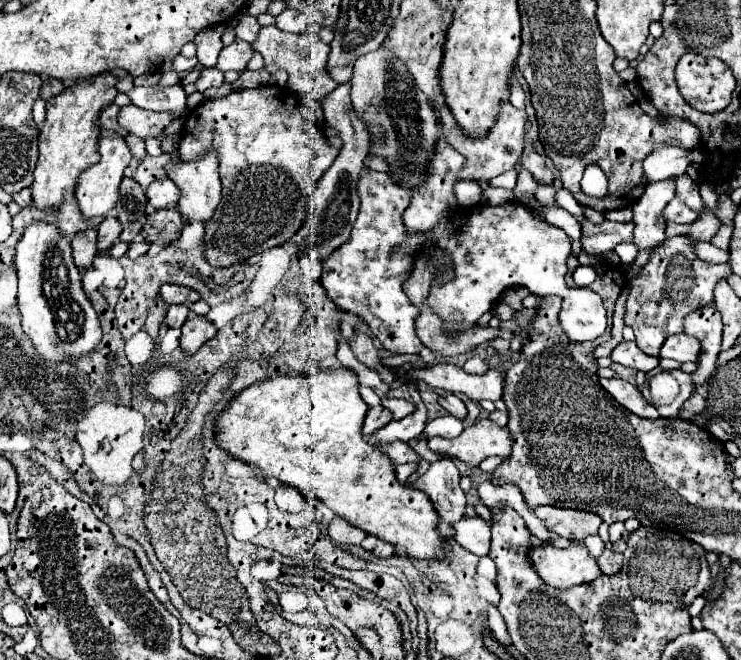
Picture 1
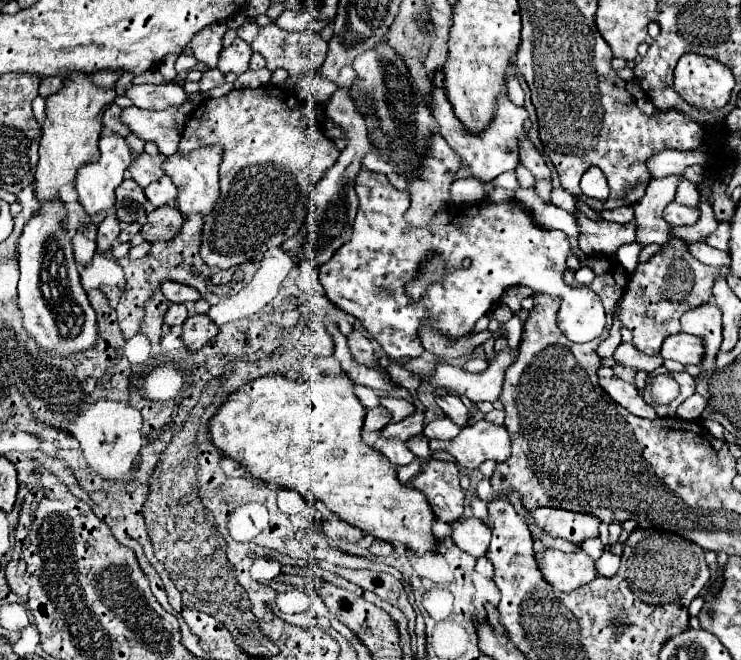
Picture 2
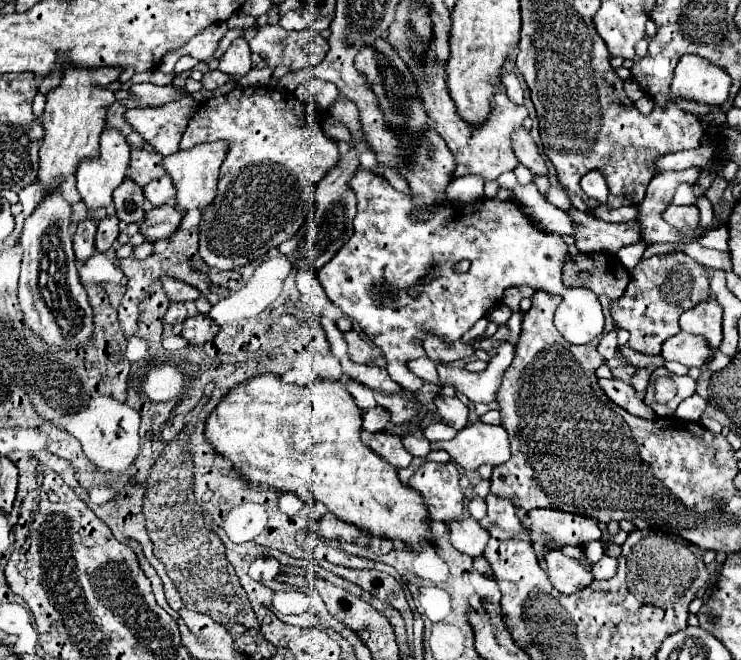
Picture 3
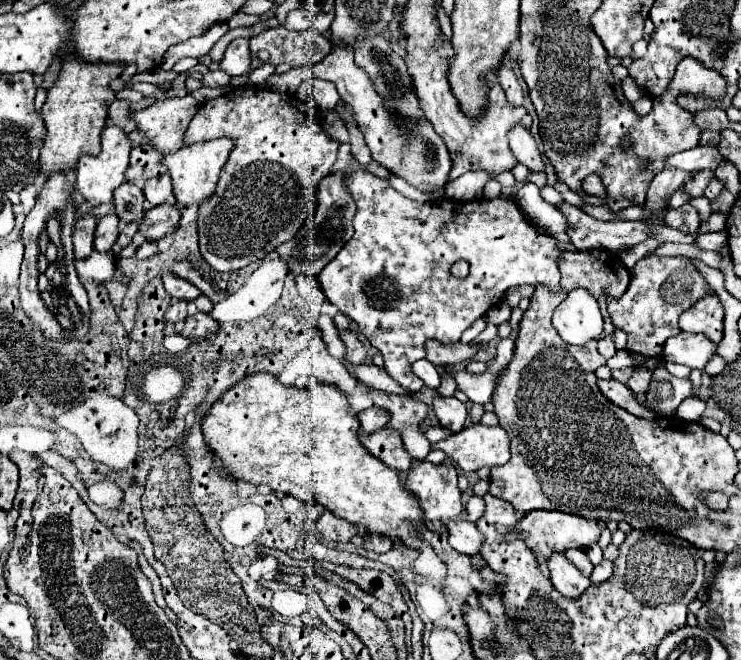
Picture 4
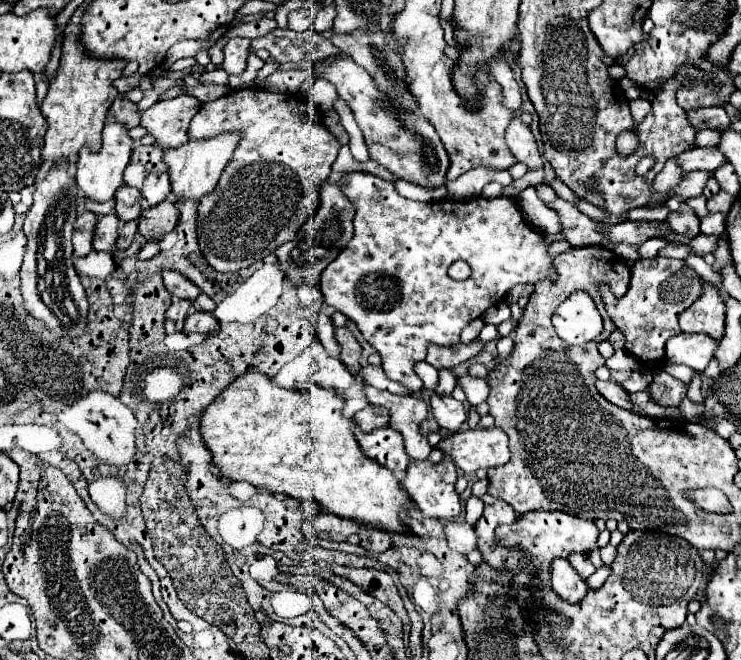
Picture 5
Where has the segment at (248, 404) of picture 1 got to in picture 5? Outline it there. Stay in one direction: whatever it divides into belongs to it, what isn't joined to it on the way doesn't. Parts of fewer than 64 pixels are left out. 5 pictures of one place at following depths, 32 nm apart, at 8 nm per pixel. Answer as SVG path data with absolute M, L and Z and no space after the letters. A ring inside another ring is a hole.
M250 372L230 384L206 408L200 420L200 432L204 444L214 456L212 462L226 478L244 480L260 488L266 486L274 494L286 494L300 501L315 500L322 508L334 512L340 518L348 518L388 534L398 532L408 536L404 516L412 514L410 498L394 474L384 470L384 466L370 460L362 452L352 432L356 428L356 420L342 414L344 404L344 398L340 398L330 388L318 388L314 392L302 394L302 390L286 390L276 386L266 374ZM388 476L392 476L390 484L386 482Z

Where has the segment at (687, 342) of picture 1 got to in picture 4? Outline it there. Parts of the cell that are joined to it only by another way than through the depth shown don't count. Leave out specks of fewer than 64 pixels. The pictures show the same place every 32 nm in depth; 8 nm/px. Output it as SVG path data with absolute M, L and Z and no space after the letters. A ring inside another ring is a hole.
M680 332L678 336L666 340L662 356L666 362L678 362L688 368L702 370L714 352L716 346L712 346L712 342L706 336Z

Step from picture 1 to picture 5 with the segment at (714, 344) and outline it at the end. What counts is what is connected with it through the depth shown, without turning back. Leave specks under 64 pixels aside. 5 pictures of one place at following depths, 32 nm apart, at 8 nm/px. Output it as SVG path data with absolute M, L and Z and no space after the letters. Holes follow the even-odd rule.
M704 284L704 294L680 314L682 332L704 332L714 340L724 336L724 302L716 288Z

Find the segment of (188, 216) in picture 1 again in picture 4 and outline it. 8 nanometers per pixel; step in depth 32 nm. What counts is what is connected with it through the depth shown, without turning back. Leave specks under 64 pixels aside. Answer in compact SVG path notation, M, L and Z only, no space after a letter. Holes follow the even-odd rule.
M218 138L218 140L186 146L186 148L180 148L178 152L174 152L174 154L164 156L162 162L168 168L168 174L170 174L172 186L174 186L174 196L176 196L176 200L178 200L180 206L184 206L184 208L188 208L188 206L200 206L210 196L214 196L220 168L224 166L230 150L232 150L232 140Z

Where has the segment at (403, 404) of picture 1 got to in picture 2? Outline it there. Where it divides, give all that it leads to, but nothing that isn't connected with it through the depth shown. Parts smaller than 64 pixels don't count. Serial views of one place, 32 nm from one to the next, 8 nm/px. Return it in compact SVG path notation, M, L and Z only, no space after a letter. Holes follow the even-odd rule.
M384 396L380 398L380 404L392 414L392 420L398 422L398 420L404 420L406 416L414 414L416 412L416 406L404 398L390 398L390 396Z

